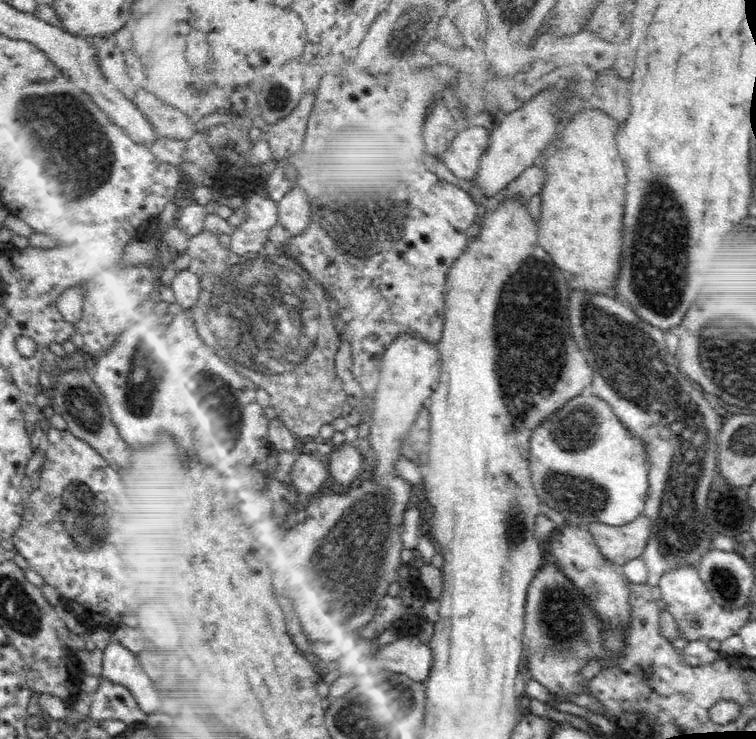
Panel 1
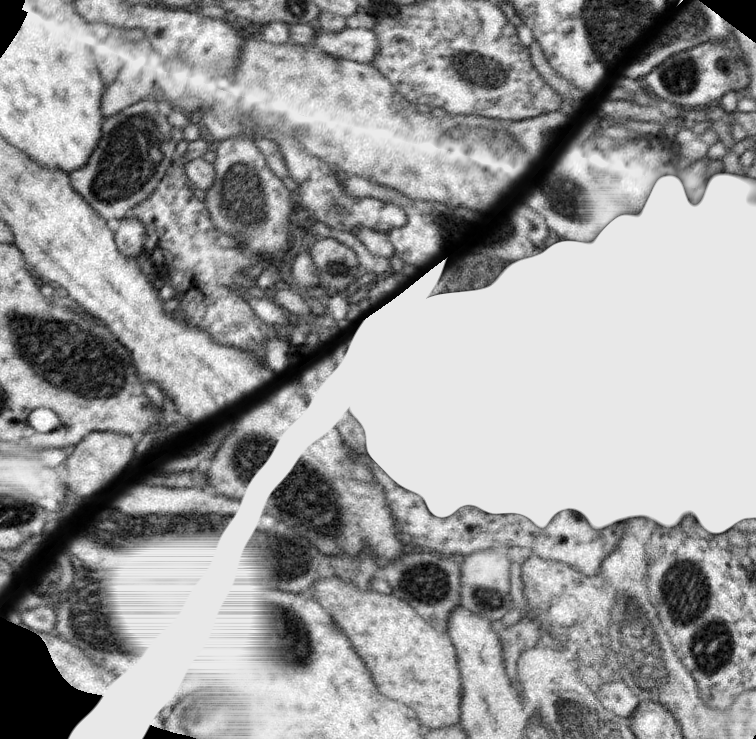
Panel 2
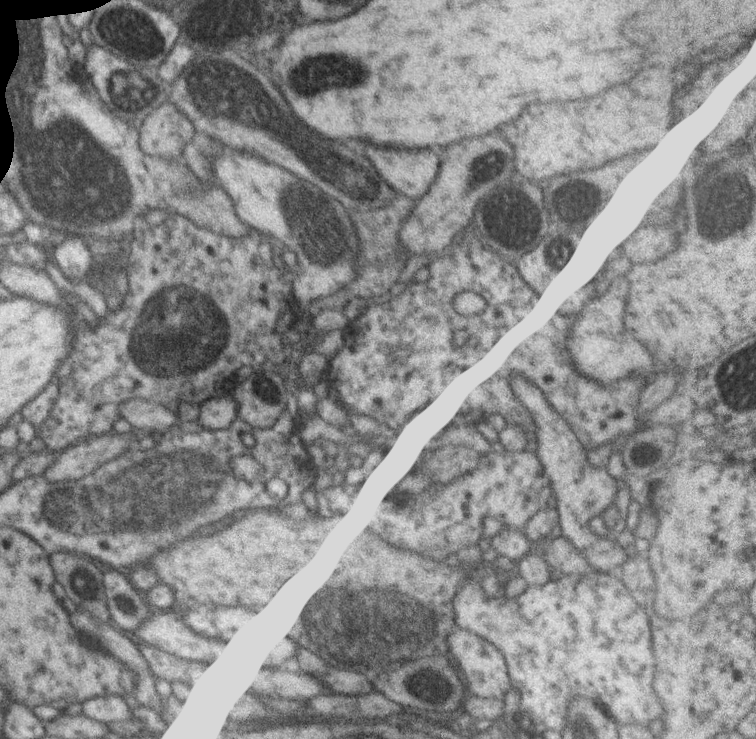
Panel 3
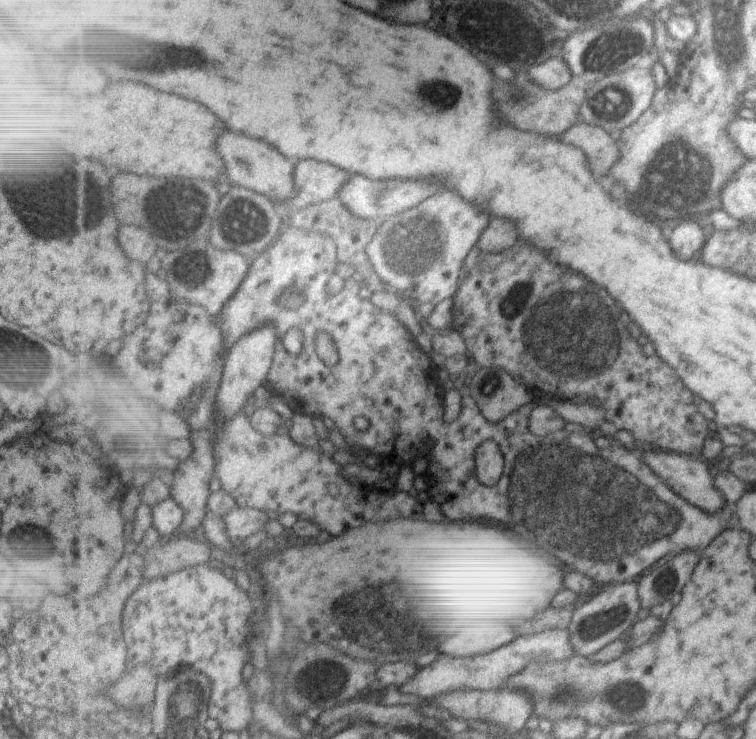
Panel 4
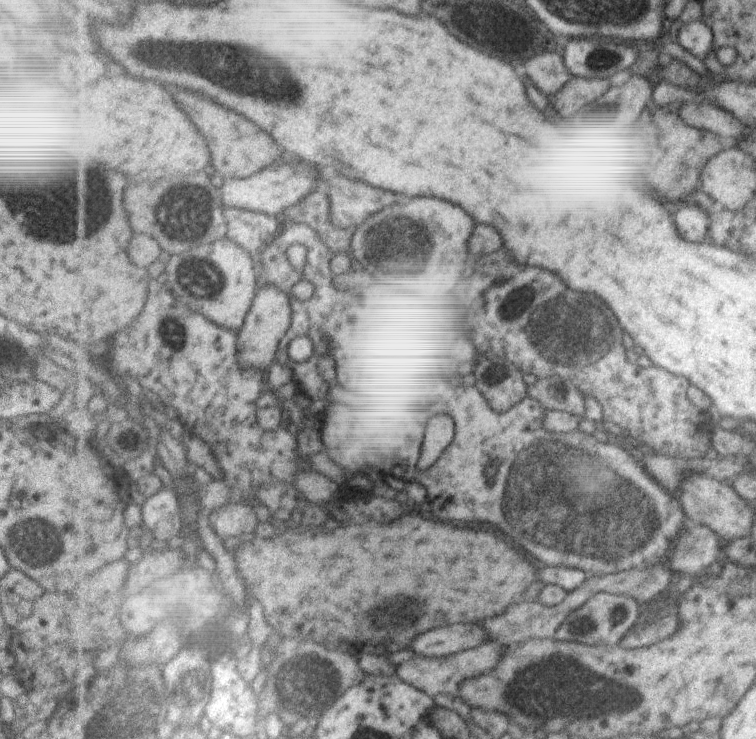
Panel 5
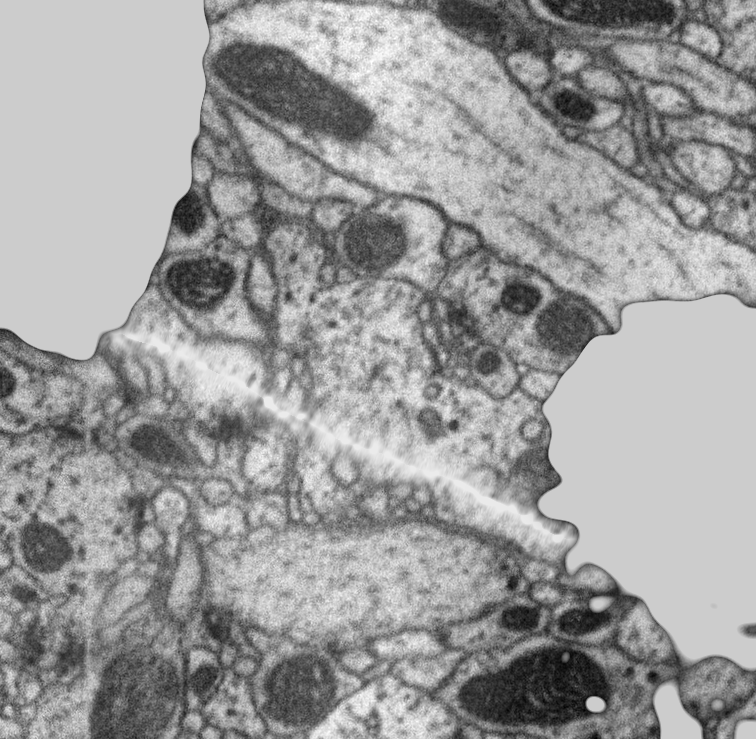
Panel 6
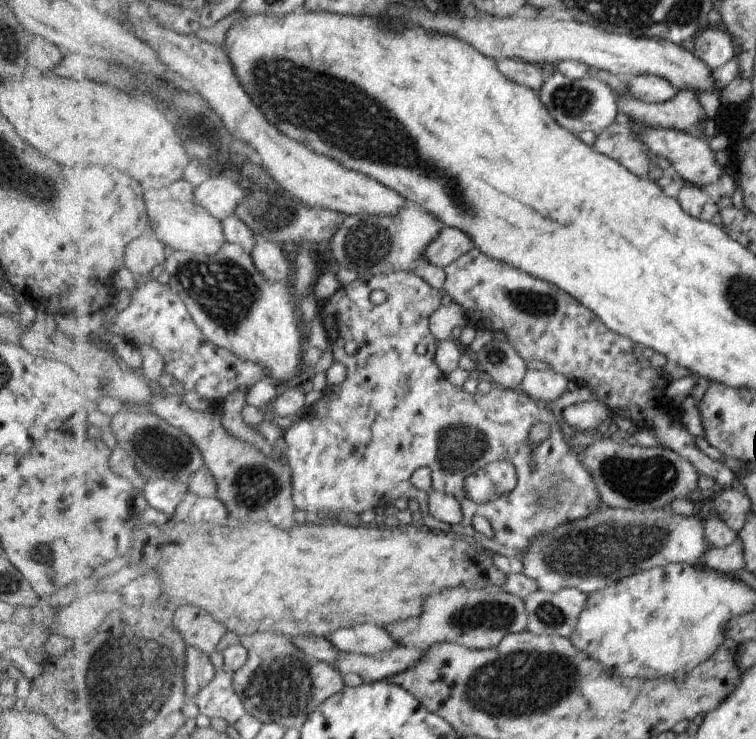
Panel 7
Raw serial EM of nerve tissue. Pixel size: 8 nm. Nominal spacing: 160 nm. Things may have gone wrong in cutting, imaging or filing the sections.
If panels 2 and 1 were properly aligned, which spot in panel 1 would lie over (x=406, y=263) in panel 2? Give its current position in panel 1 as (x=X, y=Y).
(x=271, y=425)

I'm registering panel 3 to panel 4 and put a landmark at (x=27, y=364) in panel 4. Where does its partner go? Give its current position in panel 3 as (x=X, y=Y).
(x=745, y=377)

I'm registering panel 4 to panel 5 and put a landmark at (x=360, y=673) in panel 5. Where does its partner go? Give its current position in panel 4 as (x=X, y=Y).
(x=360, y=673)

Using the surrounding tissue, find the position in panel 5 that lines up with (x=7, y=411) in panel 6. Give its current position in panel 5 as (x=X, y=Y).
(x=0, y=408)

